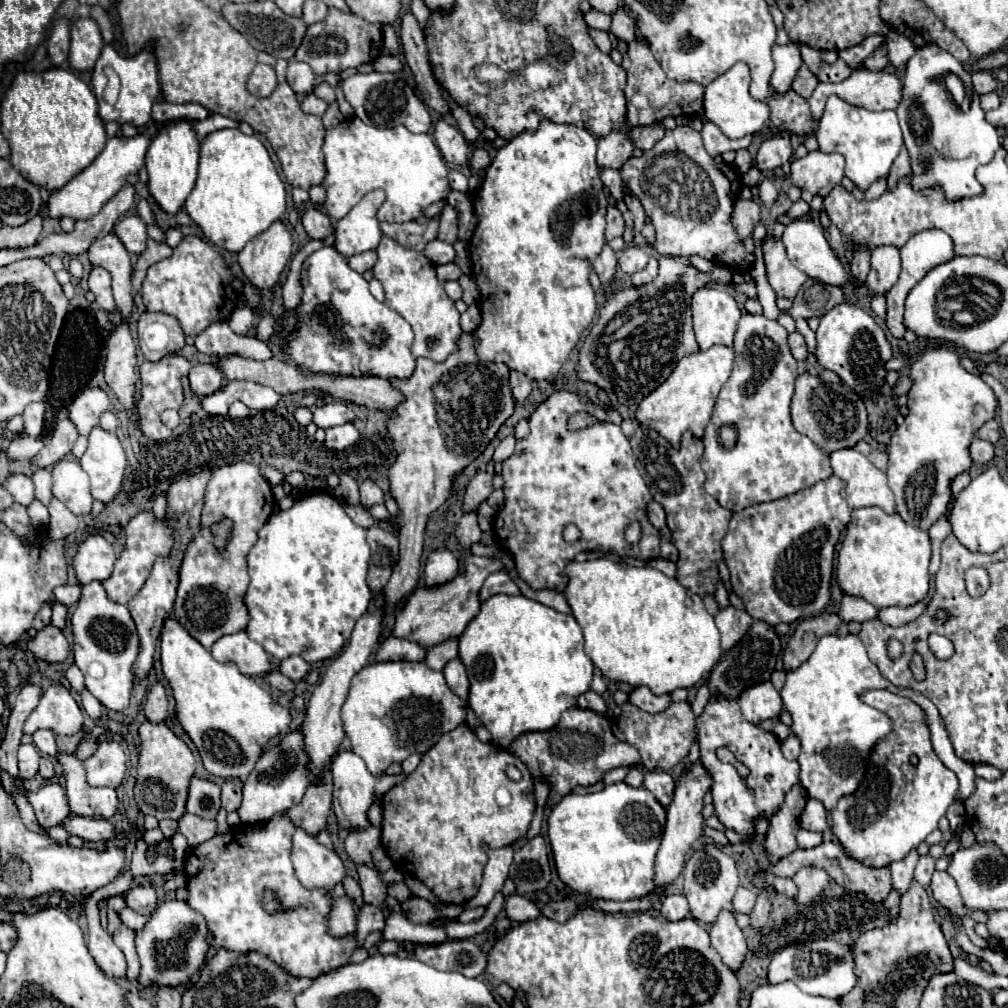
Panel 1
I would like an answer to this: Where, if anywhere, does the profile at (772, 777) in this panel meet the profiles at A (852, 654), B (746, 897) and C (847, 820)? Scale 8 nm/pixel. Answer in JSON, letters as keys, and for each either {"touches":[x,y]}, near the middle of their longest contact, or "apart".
{"A":{"touches":[799,770]},"B":"apart","C":"apart"}

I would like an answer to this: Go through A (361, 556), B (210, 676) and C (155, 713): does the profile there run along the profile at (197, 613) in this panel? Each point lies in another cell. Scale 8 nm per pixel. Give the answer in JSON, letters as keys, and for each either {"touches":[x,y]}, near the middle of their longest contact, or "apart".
{"A":{"touches":[248,573]},"B":{"touches":[189,632]},"C":"apart"}

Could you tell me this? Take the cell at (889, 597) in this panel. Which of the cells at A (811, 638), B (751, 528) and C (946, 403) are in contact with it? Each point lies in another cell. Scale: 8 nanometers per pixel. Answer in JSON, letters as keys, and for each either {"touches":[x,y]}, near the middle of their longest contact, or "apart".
{"A":"apart","B":{"touches":[849,519]},"C":{"touches":[910,523]}}

